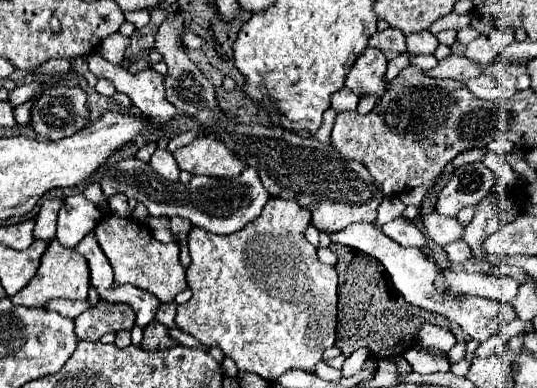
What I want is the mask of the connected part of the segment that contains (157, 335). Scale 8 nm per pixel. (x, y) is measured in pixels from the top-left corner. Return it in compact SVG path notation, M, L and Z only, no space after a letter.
M153 321L149 327L145 327L143 331L143 341L141 347L145 351L157 351L157 349L165 349L167 345L175 345L177 341L169 335L169 327L165 327L159 321Z

